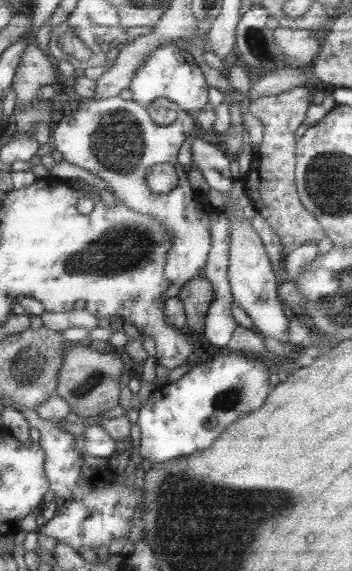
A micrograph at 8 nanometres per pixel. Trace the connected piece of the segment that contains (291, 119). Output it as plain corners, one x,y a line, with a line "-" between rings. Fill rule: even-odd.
303,86
275,95
263,95
248,101
247,111
263,125
262,140
253,152
250,166
242,178
245,184
243,193
259,214
273,229
279,238
282,254
286,255
302,243
317,243
324,237
319,222
303,207
299,201
294,184
295,167
295,129
301,125
305,111
311,105
312,93

